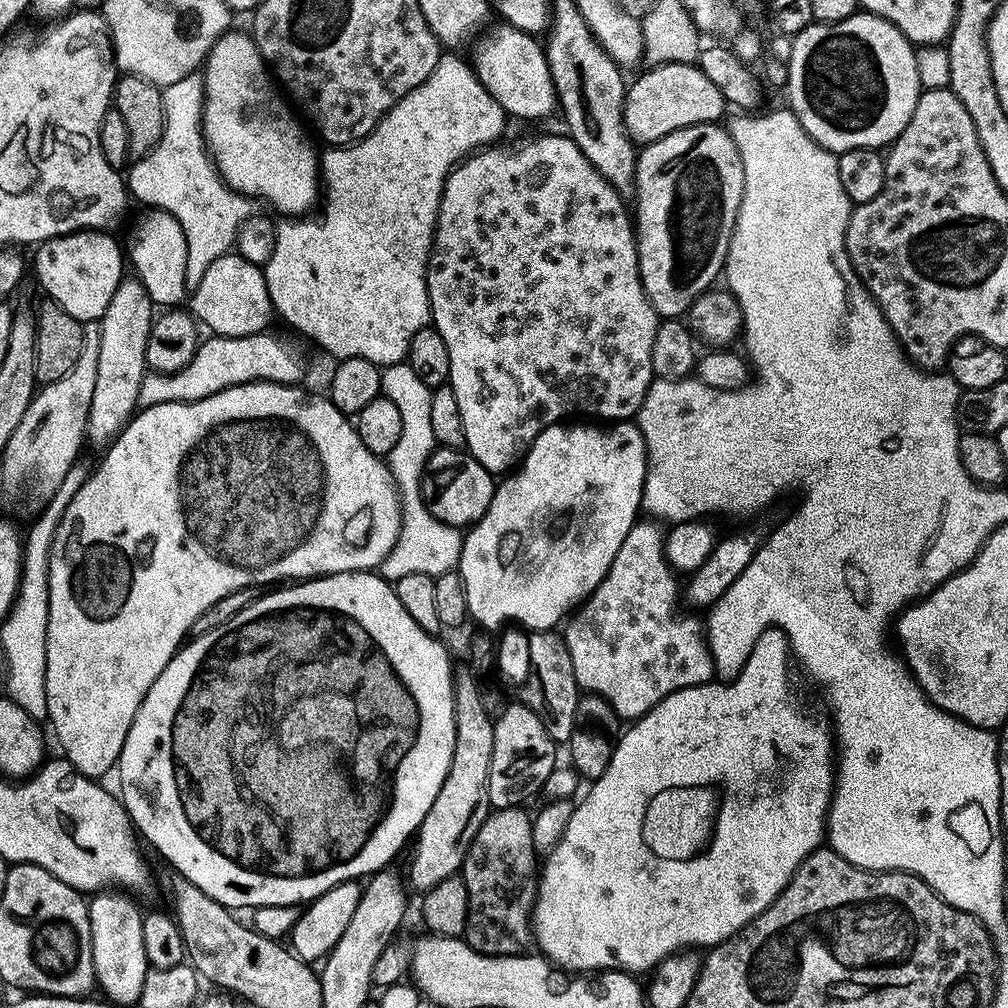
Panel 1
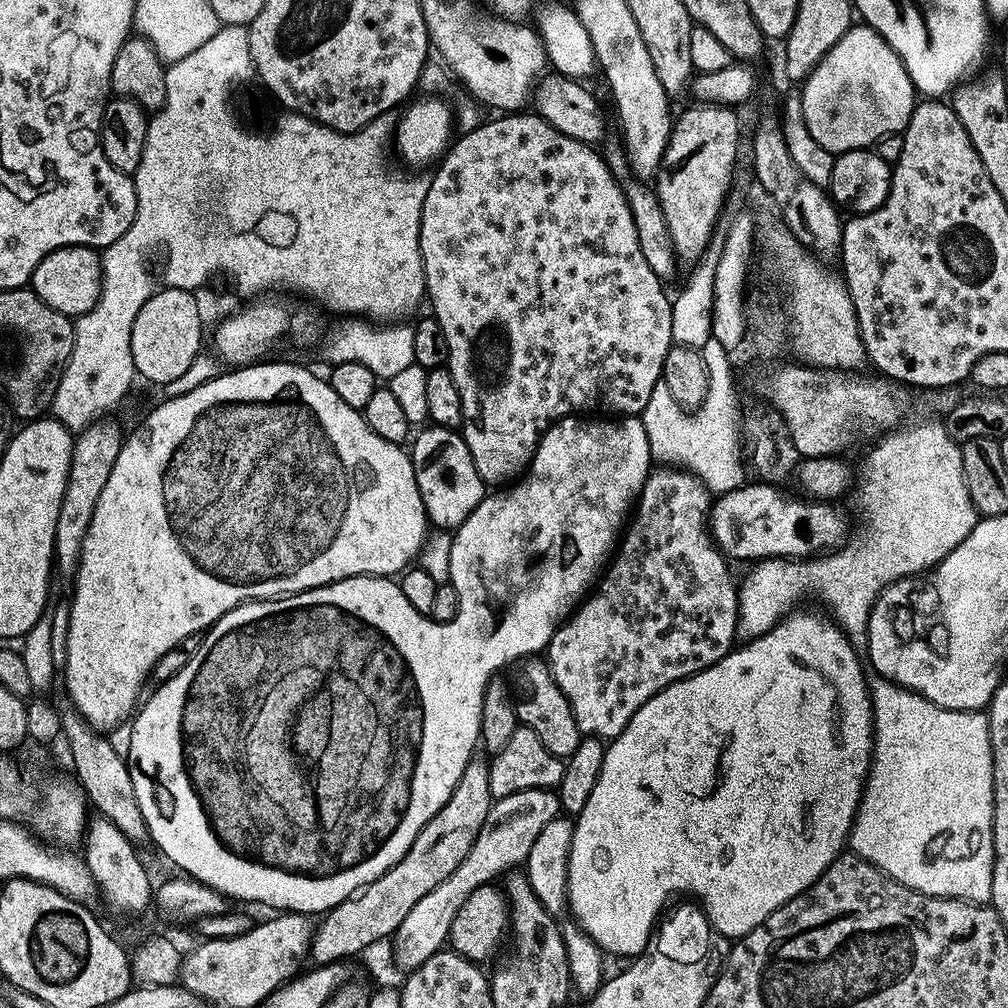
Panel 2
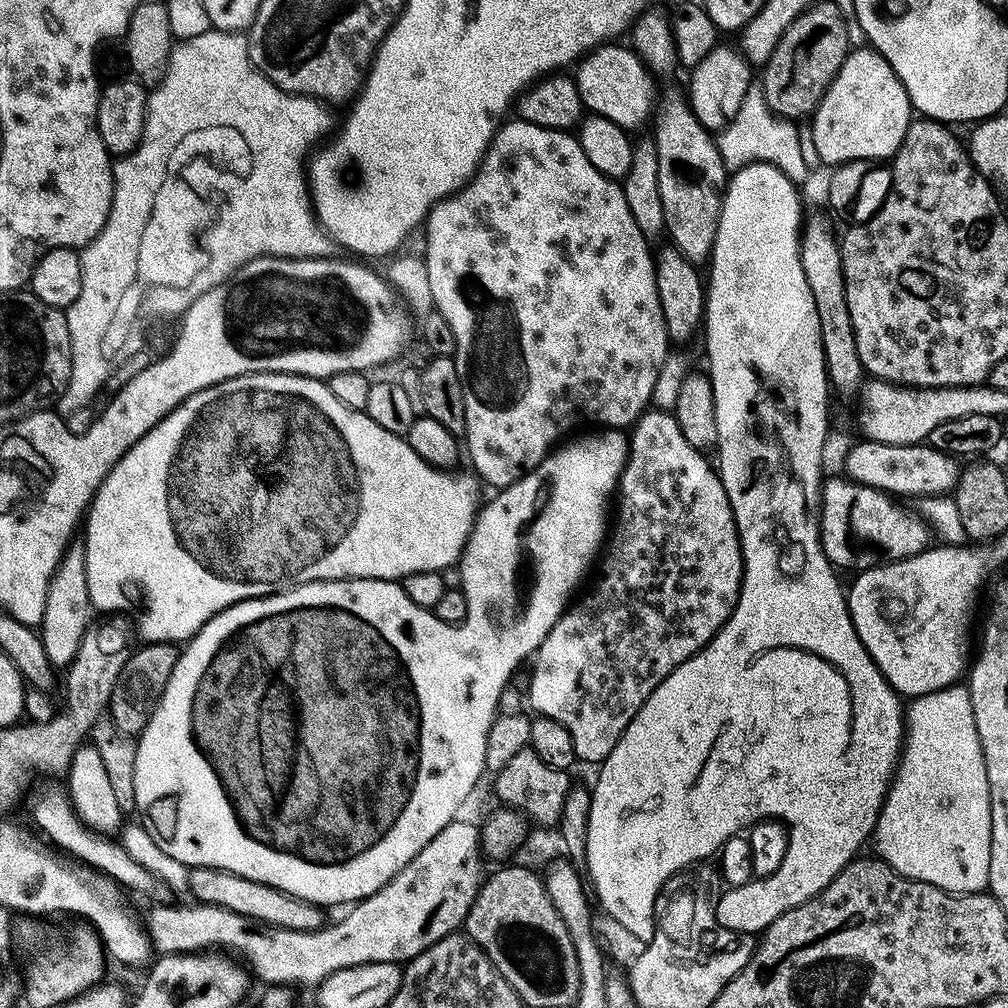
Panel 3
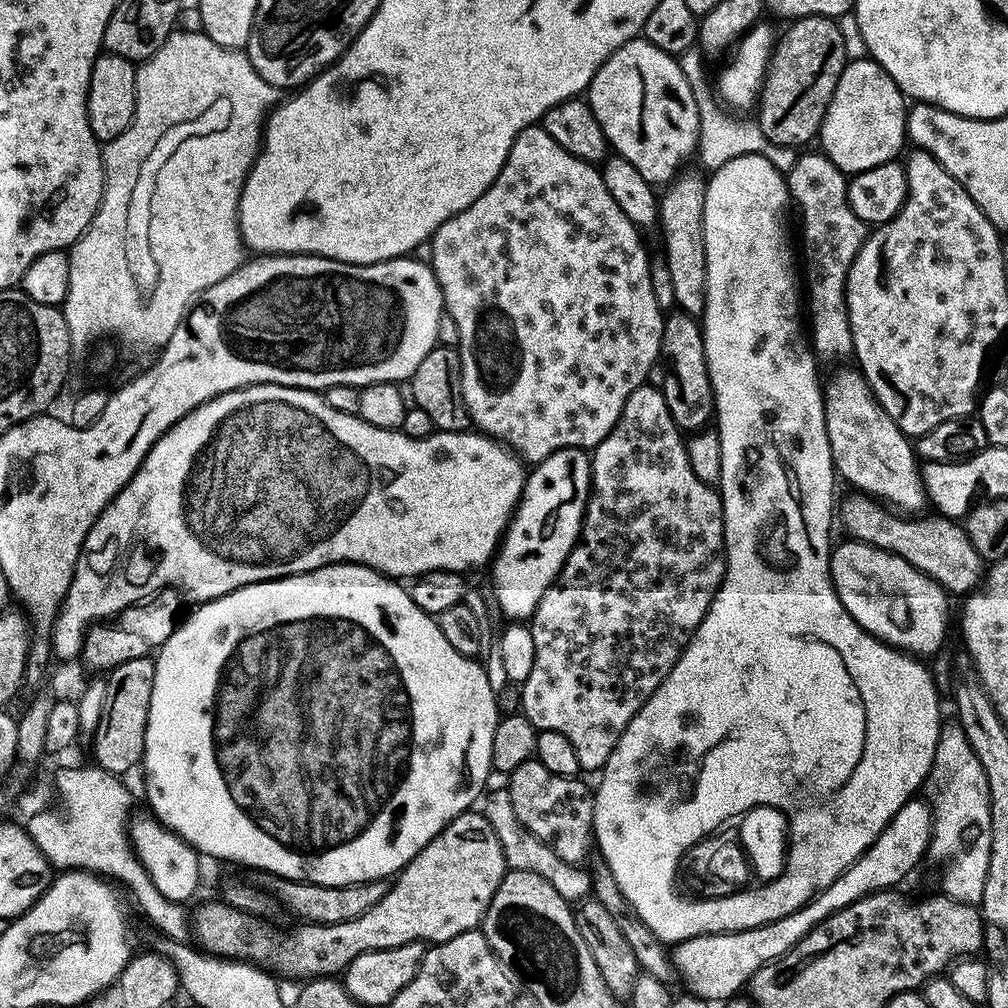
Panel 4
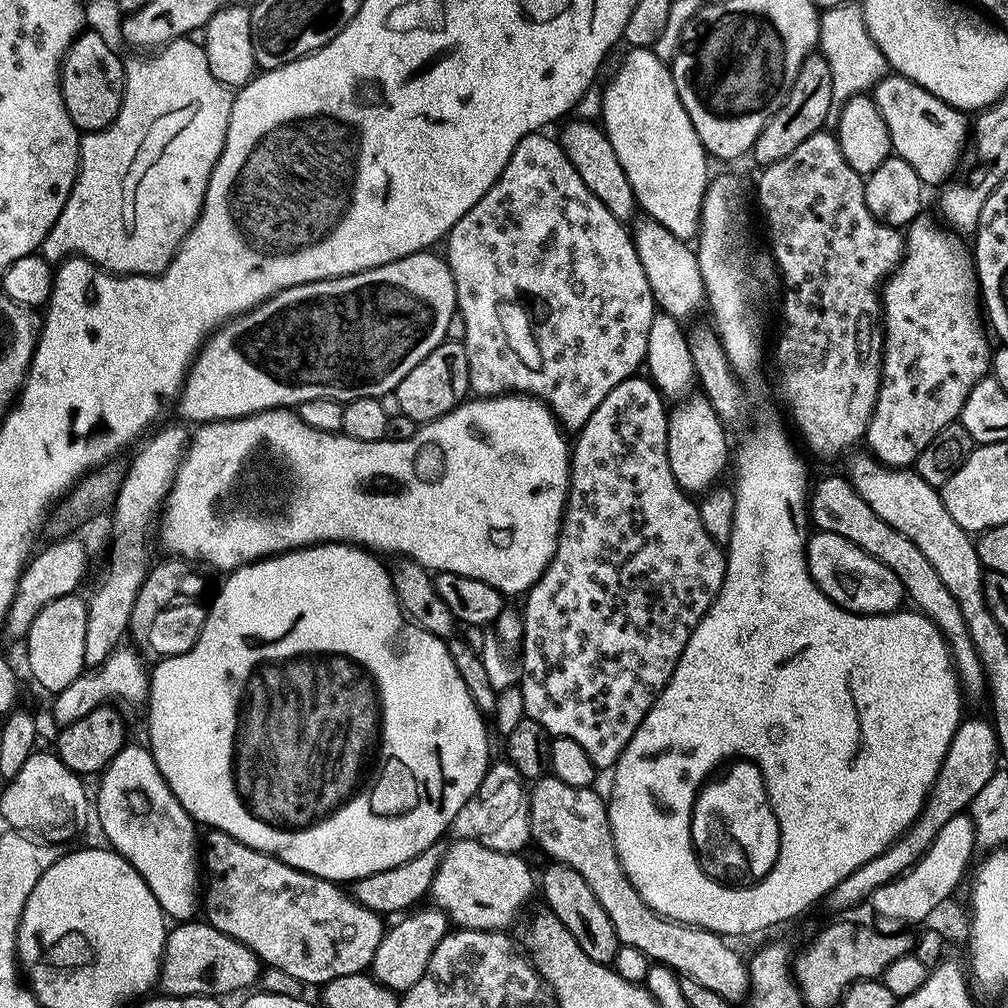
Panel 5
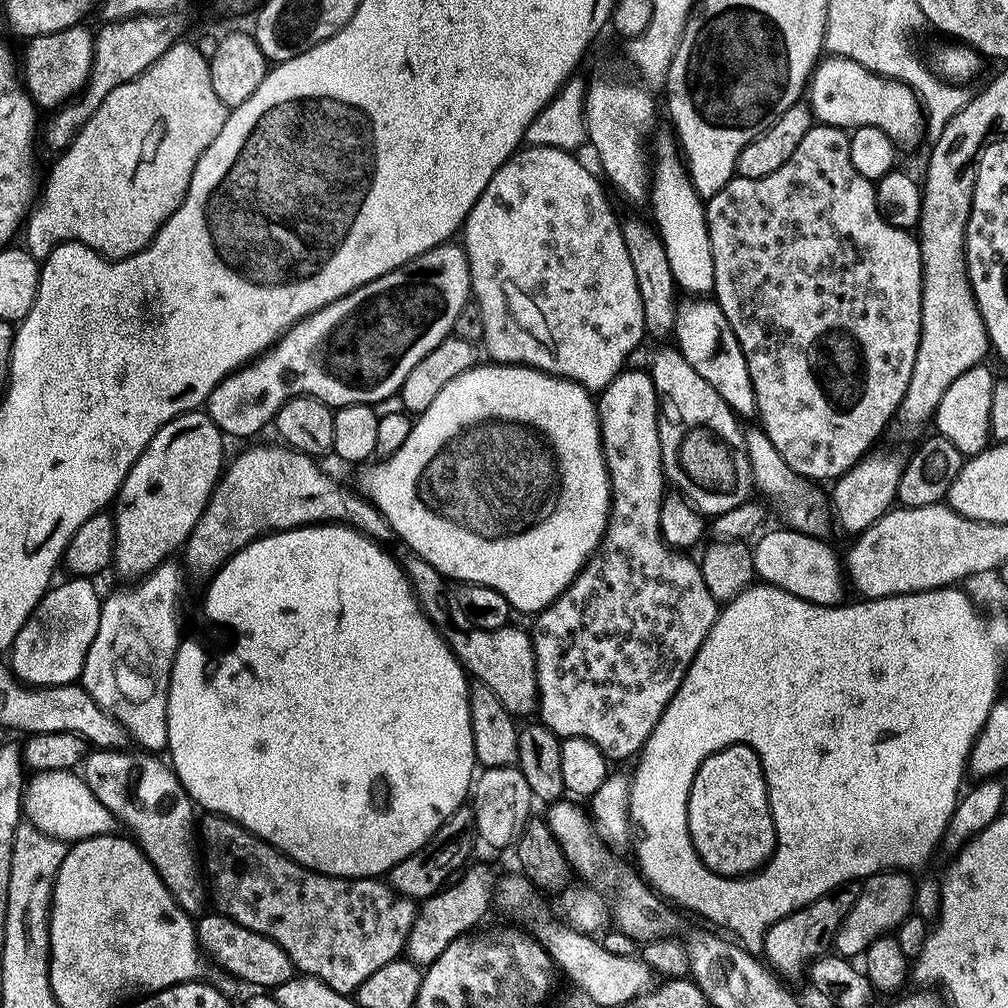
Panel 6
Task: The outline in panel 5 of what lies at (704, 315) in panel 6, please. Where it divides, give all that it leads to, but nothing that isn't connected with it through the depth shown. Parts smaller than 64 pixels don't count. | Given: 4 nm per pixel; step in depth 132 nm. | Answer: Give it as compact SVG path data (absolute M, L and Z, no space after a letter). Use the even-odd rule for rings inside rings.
M655 222L647 223L633 227L631 233L632 241L636 243L636 253L642 262L642 270L646 270L646 282L650 282L650 290L656 299L656 307L677 318L692 316L706 304L704 279L695 251L685 241L670 234L666 226Z

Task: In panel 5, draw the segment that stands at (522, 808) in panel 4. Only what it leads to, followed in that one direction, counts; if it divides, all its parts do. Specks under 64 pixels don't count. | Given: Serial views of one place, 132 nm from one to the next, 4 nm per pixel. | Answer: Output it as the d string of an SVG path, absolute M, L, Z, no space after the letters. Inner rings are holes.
M544 774L531 785L529 795L529 818L532 821L531 839L537 844L546 855L555 863L565 864L582 874L587 886L594 892L597 902L602 909L606 910L610 922L621 945L634 947L642 954L648 956L649 961L663 964L665 968L671 968L673 972L681 977L688 977L694 982L706 986L720 994L729 1002L743 1001L749 994L748 965L745 957L740 957L731 948L729 941L718 932L711 932L705 928L696 928L692 924L680 924L676 920L670 920L667 916L659 916L656 911L647 904L638 894L638 890L630 882L630 878L620 865L620 859L616 853L616 847L612 841L612 831L608 821L608 806L605 797L596 793L595 787L575 788L566 786L558 777L551 774Z

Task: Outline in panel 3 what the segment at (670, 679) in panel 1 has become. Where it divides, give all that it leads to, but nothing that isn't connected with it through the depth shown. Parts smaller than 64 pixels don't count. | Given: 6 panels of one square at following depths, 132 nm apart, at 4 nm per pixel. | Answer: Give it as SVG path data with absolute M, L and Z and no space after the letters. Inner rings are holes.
M648 410L636 421L628 436L628 461L624 464L624 472L620 476L618 485L618 499L614 504L614 519L610 524L610 535L606 540L606 547L602 552L600 577L596 580L592 592L588 592L580 601L577 599L560 617L554 627L546 634L534 653L532 677L528 680L528 704L533 708L536 716L554 718L574 738L574 750L581 761L599 766L614 750L618 738L630 726L634 714L654 694L654 690L671 674L682 662L686 662L694 654L698 654L712 641L714 634L730 618L736 608L736 600L740 597L740 579L744 577L744 559L740 553L740 536L736 533L736 523L732 507L724 484L720 481L720 473L715 467L708 465L708 460L701 449L690 446L682 434L680 423L675 415L668 410Z

